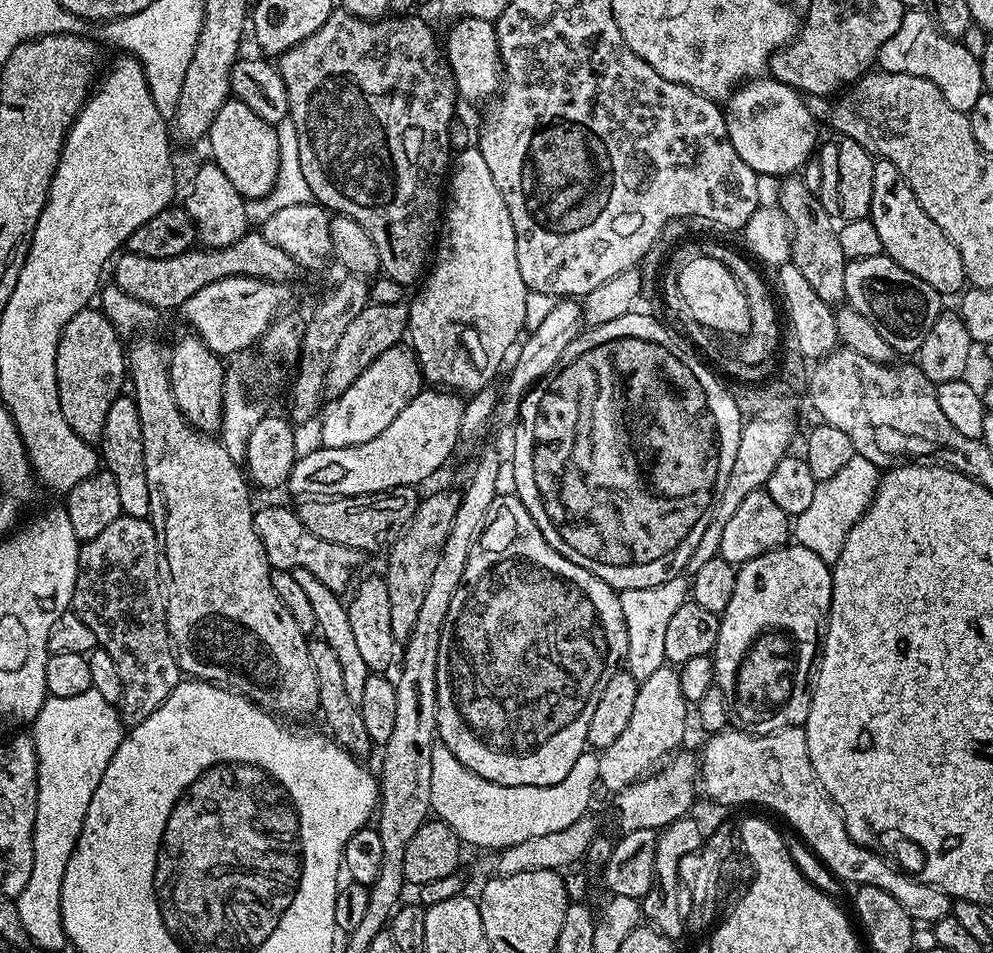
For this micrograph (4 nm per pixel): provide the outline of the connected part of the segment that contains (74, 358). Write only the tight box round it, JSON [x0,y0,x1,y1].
[56,307,126,445]

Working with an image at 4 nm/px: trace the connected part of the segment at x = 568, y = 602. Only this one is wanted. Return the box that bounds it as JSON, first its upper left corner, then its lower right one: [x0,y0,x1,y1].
[436,494,628,786]

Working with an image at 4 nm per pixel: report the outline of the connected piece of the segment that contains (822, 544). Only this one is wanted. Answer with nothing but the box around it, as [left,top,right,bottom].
[792,452,880,565]

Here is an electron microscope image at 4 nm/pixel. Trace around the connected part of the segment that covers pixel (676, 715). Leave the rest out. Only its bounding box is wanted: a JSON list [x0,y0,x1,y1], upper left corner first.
[599,666,690,794]

